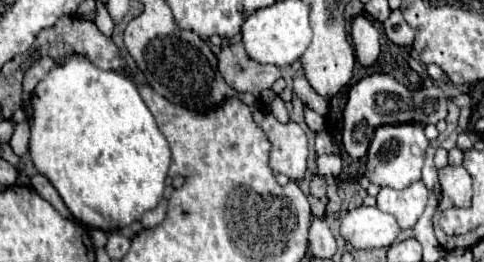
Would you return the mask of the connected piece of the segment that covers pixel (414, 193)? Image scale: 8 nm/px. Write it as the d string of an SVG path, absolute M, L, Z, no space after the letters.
M416 181L408 189L396 191L390 187L382 187L376 195L376 207L384 213L390 213L396 217L402 231L412 229L418 221L418 217L424 213L428 201L428 191L422 185L422 181Z

